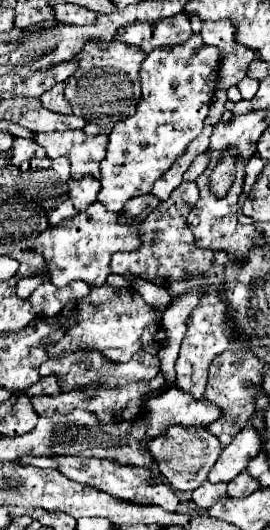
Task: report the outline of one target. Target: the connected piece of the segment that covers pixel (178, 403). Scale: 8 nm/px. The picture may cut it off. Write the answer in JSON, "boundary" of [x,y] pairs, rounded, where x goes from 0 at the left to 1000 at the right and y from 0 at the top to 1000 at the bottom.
{"boundary":[[[630,730],[607,745],[570,749],[541,760],[541,775],[556,783],[541,832],[593,821],[622,802],[778,802],[815,791],[815,768],[785,768],[770,753],[748,745],[741,753],[711,753],[696,738],[667,738],[667,730]]]}

